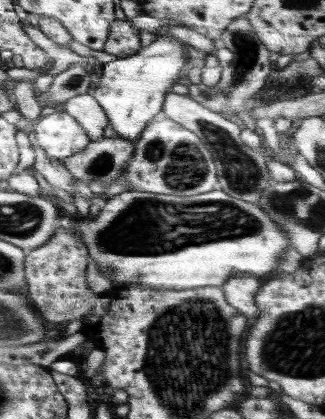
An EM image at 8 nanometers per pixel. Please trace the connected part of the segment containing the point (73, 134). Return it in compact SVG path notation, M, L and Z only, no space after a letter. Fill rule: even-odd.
M56 109L48 110L34 126L36 144L45 154L62 160L74 157L91 145L86 131L70 114Z

